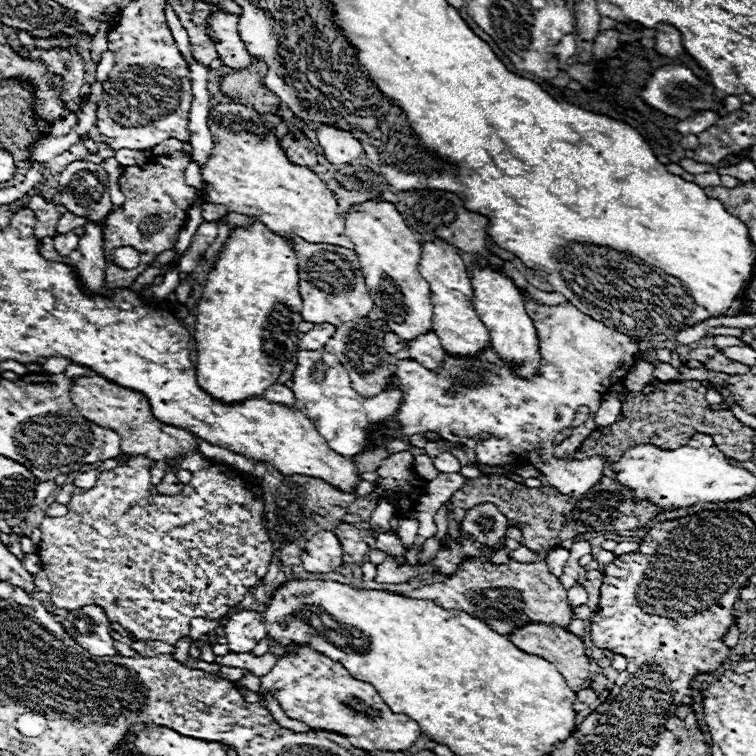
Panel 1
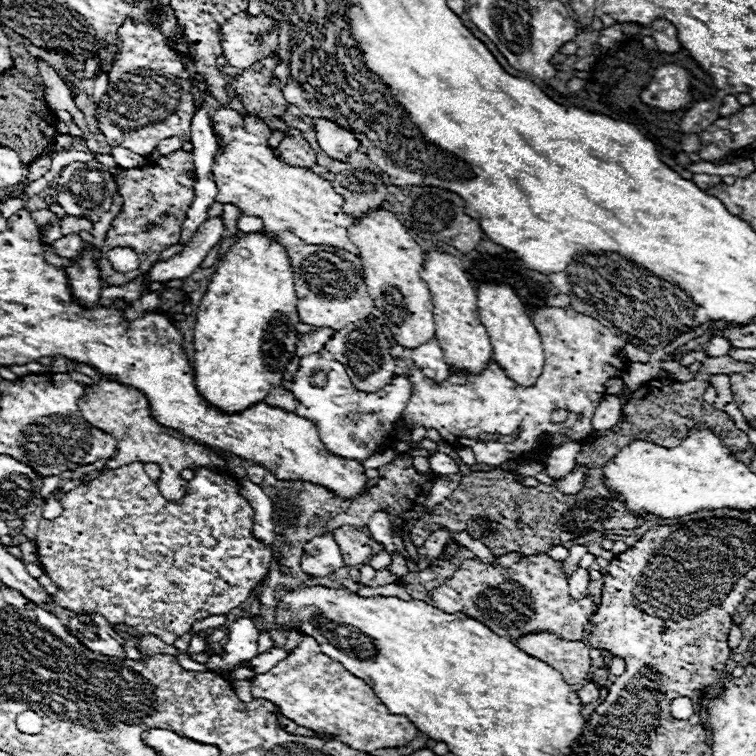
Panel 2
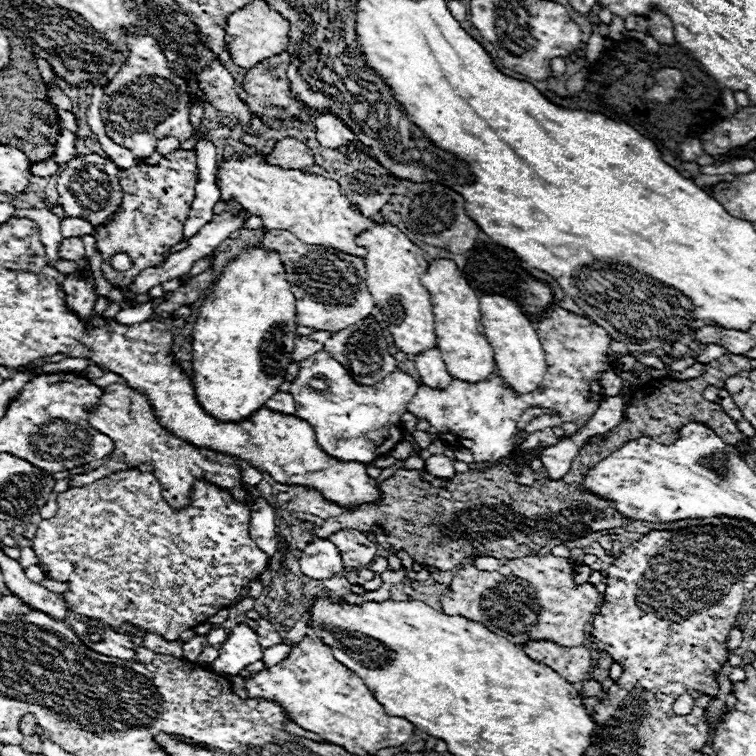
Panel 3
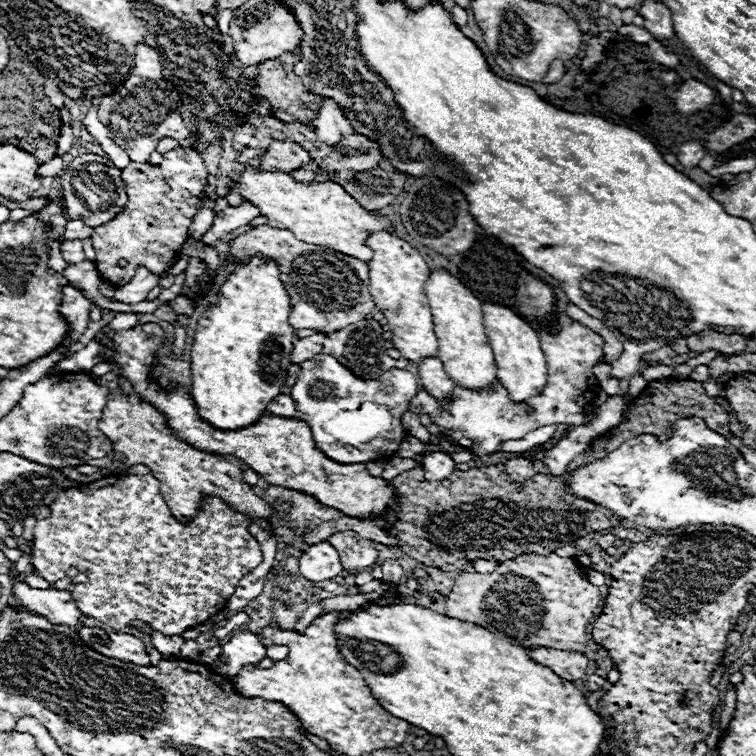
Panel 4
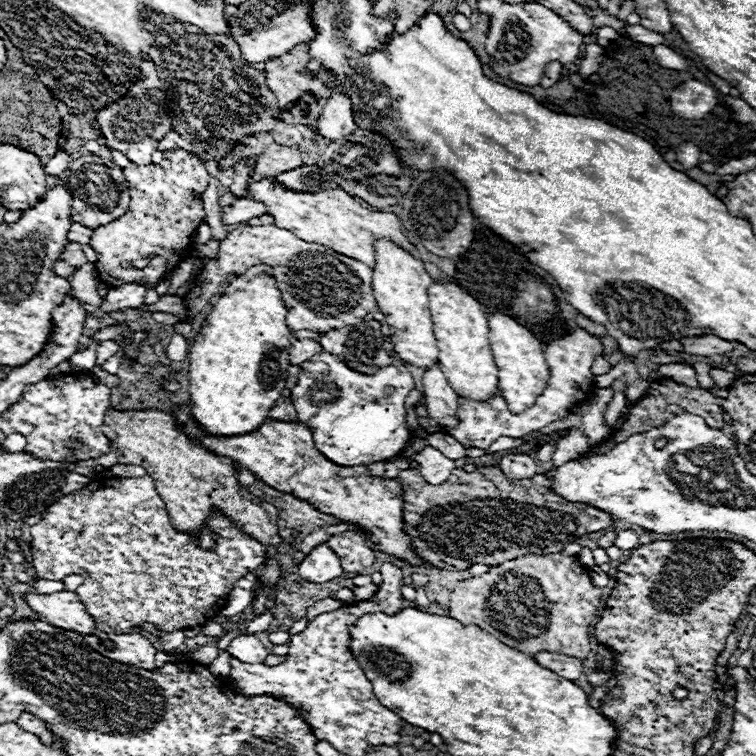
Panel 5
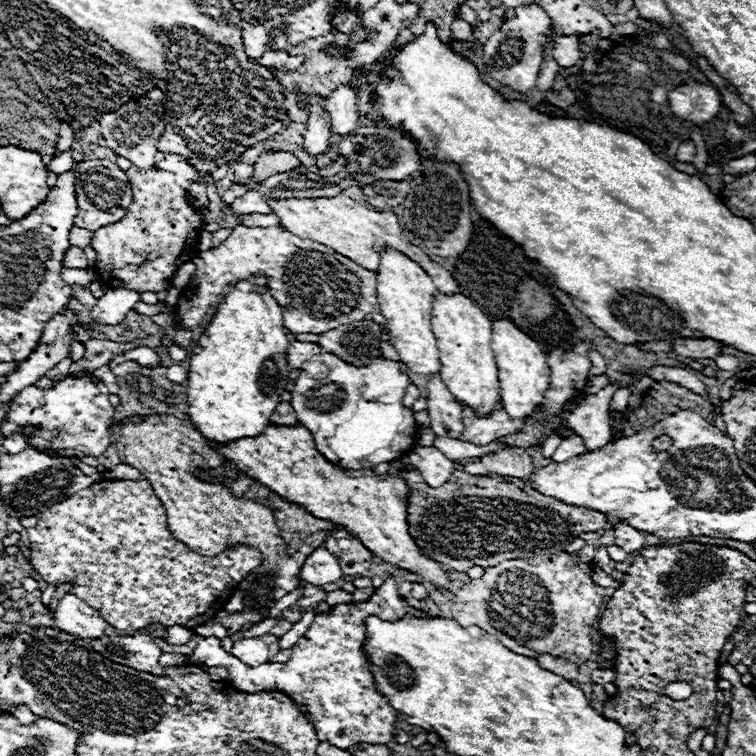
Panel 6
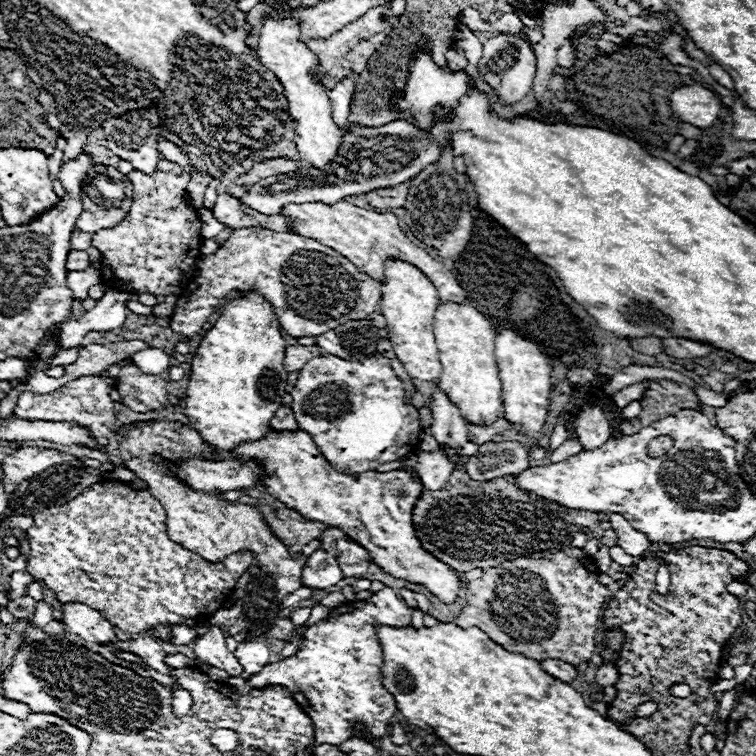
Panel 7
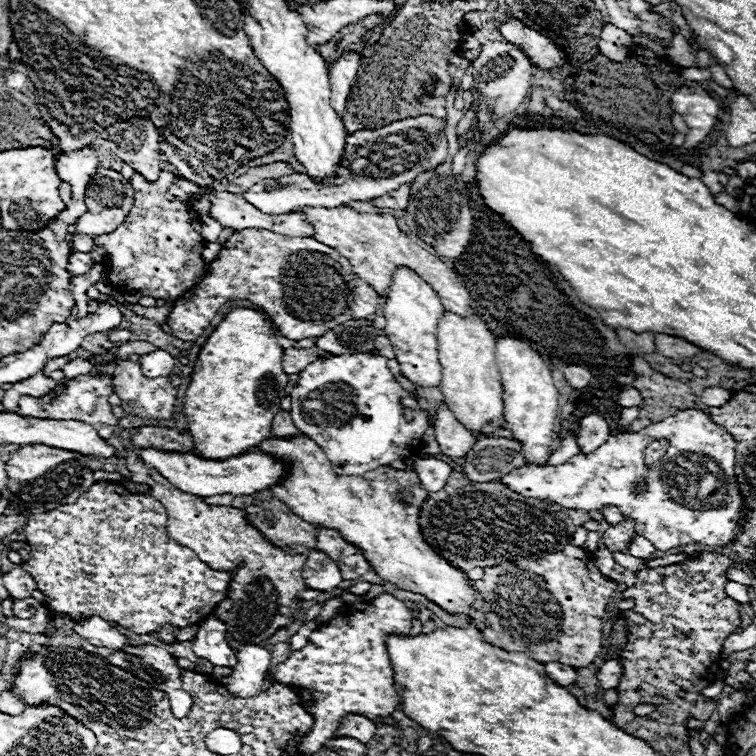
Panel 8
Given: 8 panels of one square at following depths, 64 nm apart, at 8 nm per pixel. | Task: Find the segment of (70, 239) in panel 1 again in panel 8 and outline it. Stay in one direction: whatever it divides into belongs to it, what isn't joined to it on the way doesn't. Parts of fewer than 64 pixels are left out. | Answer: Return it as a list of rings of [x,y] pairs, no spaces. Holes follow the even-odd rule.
[[[72,252],[72,254],[70,254],[68,272],[70,272],[72,276],[86,274],[92,266],[94,266],[94,260],[90,258],[90,254],[80,254],[80,252]]]

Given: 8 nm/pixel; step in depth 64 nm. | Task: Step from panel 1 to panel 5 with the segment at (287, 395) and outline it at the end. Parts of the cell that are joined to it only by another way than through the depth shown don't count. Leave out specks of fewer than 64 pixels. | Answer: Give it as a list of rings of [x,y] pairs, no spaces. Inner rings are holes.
[[[280,398],[280,402],[276,402],[276,406],[272,406],[270,410],[270,418],[276,418],[276,420],[288,420],[288,422],[296,422],[296,408],[292,404],[290,398]]]

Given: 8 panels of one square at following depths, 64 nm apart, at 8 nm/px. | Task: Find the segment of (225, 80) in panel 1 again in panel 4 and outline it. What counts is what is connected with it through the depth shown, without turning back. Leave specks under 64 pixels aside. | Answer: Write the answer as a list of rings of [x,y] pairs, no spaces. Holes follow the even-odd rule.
[[[288,52],[288,54],[282,54],[280,58],[264,60],[262,64],[258,64],[258,76],[256,76],[254,94],[258,94],[260,98],[264,98],[270,104],[270,116],[280,118],[282,122],[288,122],[288,124],[290,122],[310,124],[316,118],[318,110],[320,110],[322,98],[310,96],[306,92],[306,88],[302,86],[302,80],[294,76],[292,68],[300,60],[298,56],[300,56],[300,52]]]

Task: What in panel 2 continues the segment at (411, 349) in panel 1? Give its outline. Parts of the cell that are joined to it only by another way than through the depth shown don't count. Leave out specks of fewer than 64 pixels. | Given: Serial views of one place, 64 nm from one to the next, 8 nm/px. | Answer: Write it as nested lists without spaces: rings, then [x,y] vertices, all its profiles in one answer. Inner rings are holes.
[[[436,338],[424,342],[424,346],[418,346],[416,350],[410,350],[410,358],[428,378],[432,378],[432,380],[448,378],[448,364],[444,360],[442,348],[438,346]]]

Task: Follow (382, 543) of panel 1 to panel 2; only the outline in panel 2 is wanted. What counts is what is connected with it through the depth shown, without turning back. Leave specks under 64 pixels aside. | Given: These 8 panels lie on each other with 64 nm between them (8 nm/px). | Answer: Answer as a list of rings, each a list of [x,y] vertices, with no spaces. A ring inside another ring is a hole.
[[[396,550],[394,554],[392,554],[392,564],[388,566],[390,568],[390,572],[392,574],[400,574],[400,576],[406,576],[408,574],[408,566],[406,566],[406,560],[404,560],[404,556]]]

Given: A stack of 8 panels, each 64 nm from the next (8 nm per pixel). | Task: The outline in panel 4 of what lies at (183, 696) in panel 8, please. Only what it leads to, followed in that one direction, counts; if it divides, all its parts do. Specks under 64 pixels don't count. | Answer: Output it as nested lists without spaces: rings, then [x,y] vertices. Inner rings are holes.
[[[82,626],[78,634],[86,646],[90,646],[92,650],[108,658],[120,658],[122,662],[134,662],[140,666],[150,664],[148,654],[144,652],[146,646],[142,644],[142,640],[130,634],[118,634],[114,630],[106,632],[102,628],[88,628],[88,626]]]

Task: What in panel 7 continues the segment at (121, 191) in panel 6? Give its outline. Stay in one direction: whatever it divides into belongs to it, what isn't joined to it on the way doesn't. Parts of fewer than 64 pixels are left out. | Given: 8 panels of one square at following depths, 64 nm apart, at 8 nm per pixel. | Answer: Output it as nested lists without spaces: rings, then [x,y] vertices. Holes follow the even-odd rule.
[[[94,164],[92,170],[88,170],[88,178],[84,178],[84,186],[82,186],[82,194],[80,194],[84,212],[76,220],[76,228],[92,234],[102,228],[116,226],[128,214],[128,208],[132,204],[132,194],[134,192],[132,192],[132,184],[130,184],[128,176],[124,176],[118,168],[106,166],[106,164]]]

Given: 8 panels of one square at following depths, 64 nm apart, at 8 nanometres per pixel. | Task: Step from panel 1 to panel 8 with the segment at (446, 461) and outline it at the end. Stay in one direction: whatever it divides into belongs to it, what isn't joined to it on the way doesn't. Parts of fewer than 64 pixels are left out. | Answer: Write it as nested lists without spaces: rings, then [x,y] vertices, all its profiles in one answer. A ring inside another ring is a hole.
[[[412,456],[406,460],[406,464],[418,474],[420,486],[426,492],[438,492],[446,486],[448,476],[452,474],[452,466],[436,456]]]

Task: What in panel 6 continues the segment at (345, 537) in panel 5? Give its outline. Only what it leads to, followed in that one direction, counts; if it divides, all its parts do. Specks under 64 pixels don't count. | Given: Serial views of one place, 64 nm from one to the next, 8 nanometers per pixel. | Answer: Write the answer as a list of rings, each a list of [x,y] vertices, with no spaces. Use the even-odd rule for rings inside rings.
[[[336,530],[332,536],[328,536],[326,544],[328,550],[332,550],[336,554],[336,558],[340,558],[340,566],[342,572],[346,576],[360,576],[364,574],[370,564],[372,564],[372,552],[348,530]]]

